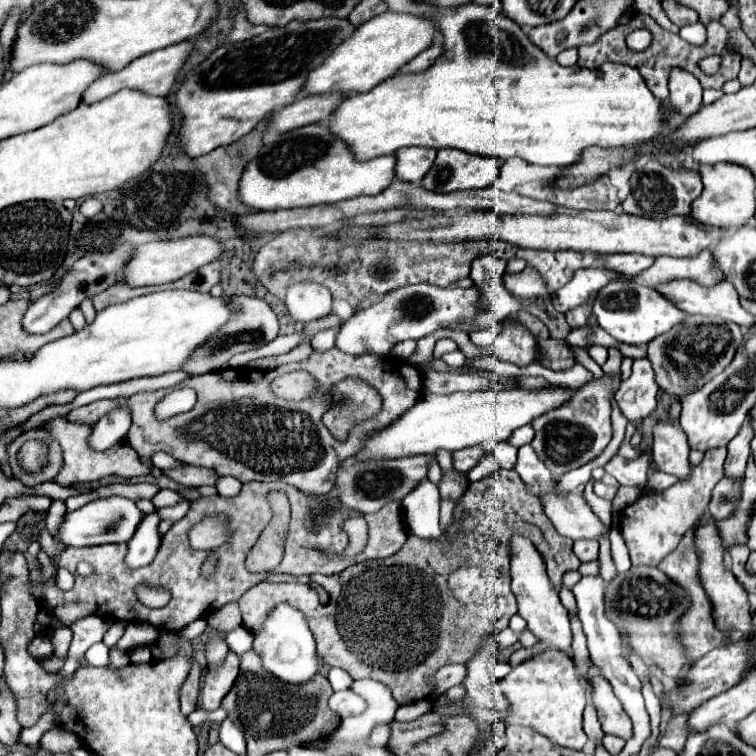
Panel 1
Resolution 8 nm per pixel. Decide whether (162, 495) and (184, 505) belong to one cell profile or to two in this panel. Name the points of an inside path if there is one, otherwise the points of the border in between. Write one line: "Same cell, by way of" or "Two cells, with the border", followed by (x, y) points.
Two cells, with the border (156, 510), (160, 510), (161, 508), (166, 508), (169, 506), (174, 506), (175, 504), (177, 504), (177, 502), (180, 502), (182, 499), (186, 497)

